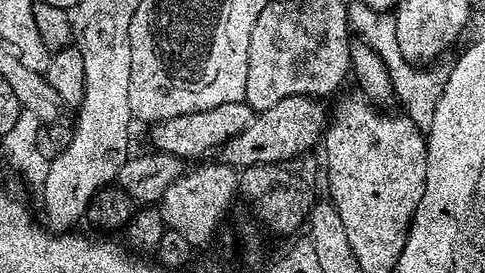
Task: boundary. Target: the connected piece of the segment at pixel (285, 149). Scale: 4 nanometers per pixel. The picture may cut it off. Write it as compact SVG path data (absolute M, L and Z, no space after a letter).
M293 96L268 106L268 110L257 113L254 121L240 134L236 134L220 149L221 163L241 170L257 164L284 162L297 156L307 155L314 143L323 139L328 127L328 108L321 99L313 96Z

